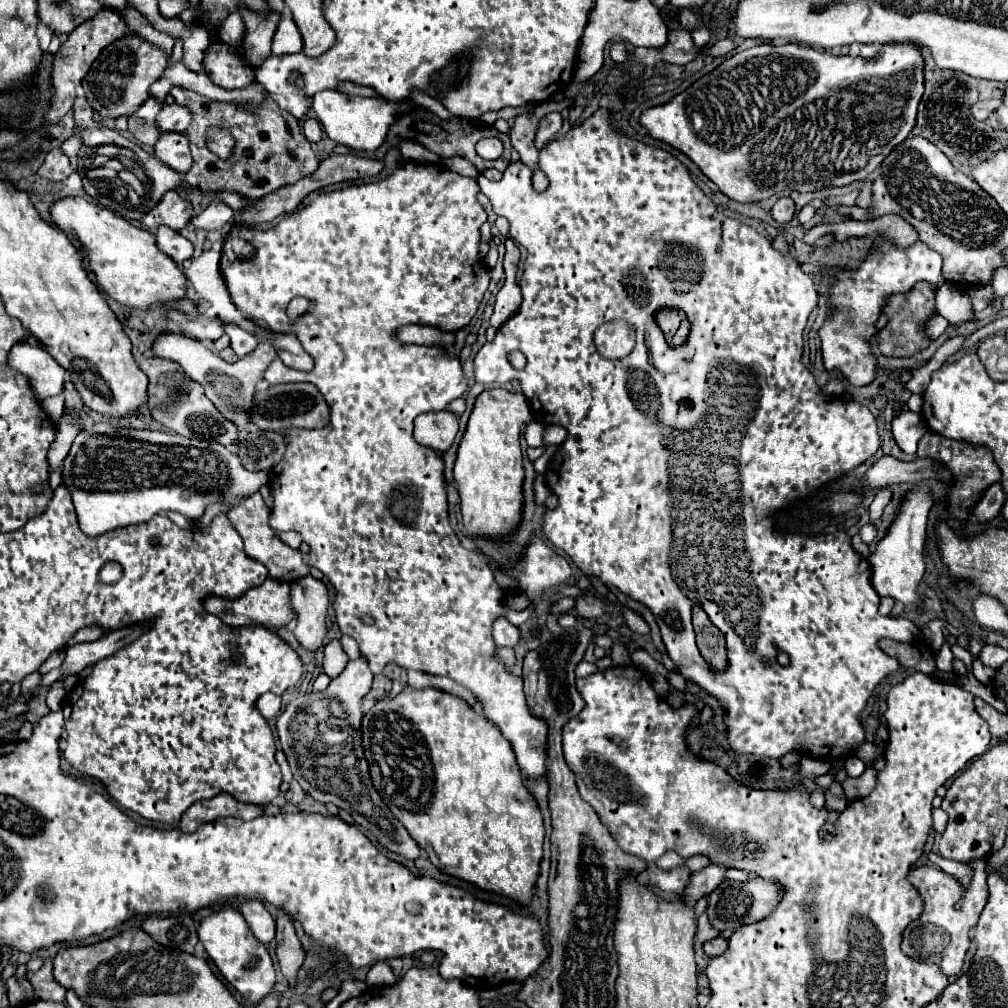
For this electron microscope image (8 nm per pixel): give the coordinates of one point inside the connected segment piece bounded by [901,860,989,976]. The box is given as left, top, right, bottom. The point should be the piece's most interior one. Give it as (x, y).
(941, 934)

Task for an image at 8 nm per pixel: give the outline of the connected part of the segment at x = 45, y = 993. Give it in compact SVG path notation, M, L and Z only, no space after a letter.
M45 960L43 968L35 974L27 974L29 982L35 988L35 998L39 1000L53 1000L53 1002L65 1002L65 994L67 990L63 990L63 986L59 986L51 974L53 964L51 960Z

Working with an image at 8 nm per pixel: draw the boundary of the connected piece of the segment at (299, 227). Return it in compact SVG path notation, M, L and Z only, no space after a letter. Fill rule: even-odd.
M405 162L401 166L397 166L393 170L391 176L379 180L379 182L371 182L371 184L361 184L361 186L347 186L343 190L335 190L335 192L327 192L327 194L319 194L309 206L301 208L299 212L287 214L275 228L271 230L251 230L251 228L243 228L241 230L241 238L249 240L257 252L253 258L249 260L235 260L229 262L223 268L223 278L227 284L227 290L231 294L231 300L243 310L247 312L247 316L255 316L255 318L263 318L267 322L267 326L273 332L293 332L297 334L297 338L301 340L303 348L313 356L315 360L315 368L311 372L299 372L293 370L289 366L285 366L279 358L275 358L269 368L265 370L265 380L271 386L278 384L289 384L294 382L311 382L319 388L319 392L323 394L323 398L327 400L329 408L331 408L331 422L321 428L321 430L301 430L301 428L291 428L285 430L283 434L287 436L287 452L283 456L283 460L271 470L269 480L271 480L271 490L273 490L273 510L271 510L271 518L269 524L273 530L277 532L287 532L287 530L295 530L301 534L303 542L307 542L311 546L309 552L309 564L319 568L333 584L335 588L335 602L333 602L333 610L337 616L337 624L341 628L343 634L349 634L357 640L361 656L369 662L369 668L373 674L381 674L385 664L395 662L403 668L413 668L413 670L421 670L427 674L439 674L439 676L447 676L459 684L463 684L465 688L469 688L475 698L481 702L485 716L499 726L501 734L513 744L513 750L517 754L517 762L521 770L524 771L527 778L543 778L547 774L547 724L541 718L535 718L529 708L527 702L523 700L523 682L519 676L511 674L509 668L495 656L497 646L493 642L493 622L497 618L507 618L509 622L515 624L523 624L529 620L529 616L535 612L537 600L545 594L547 588L555 588L559 584L565 584L571 578L571 564L567 558L563 558L561 554L557 554L539 534L533 534L531 542L525 546L523 554L519 556L517 562L511 562L509 566L501 566L499 562L495 562L491 556L483 556L483 552L477 550L465 550L457 538L455 532L447 532L447 528L451 528L449 518L447 518L447 492L445 492L445 480L443 480L443 460L441 456L415 442L413 438L413 418L419 416L421 412L441 411L447 408L447 404L459 396L463 396L463 392L467 390L467 382L463 378L461 372L461 364L459 358L451 358L445 354L443 348L431 348L431 346L403 346L401 342L395 340L395 330L399 326L407 324L424 324L437 326L441 330L459 330L465 324L469 324L469 320L475 316L479 302L483 300L483 294L489 286L489 270L485 266L485 262L479 258L479 228L481 224L487 222L487 212L483 210L483 206L477 202L477 194L479 194L479 184L473 178L461 176L453 170L445 170L437 164L417 164L417 162ZM293 296L305 296L309 300L315 302L315 310L301 316L299 320L291 322L285 314L287 304ZM495 572L503 572L511 578L515 578L519 582L519 590L523 594L527 594L529 598L529 606L525 610L513 610L507 606L505 602L505 594L507 590L501 588L495 580ZM363 616L371 616L373 624L365 624Z

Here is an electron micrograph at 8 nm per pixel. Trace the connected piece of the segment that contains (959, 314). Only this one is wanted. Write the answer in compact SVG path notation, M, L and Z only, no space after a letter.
M945 282L941 288L937 288L935 298L937 312L949 320L949 324L957 326L961 322L969 322L975 318L973 306L969 302L969 296L963 292L957 292L951 282Z

